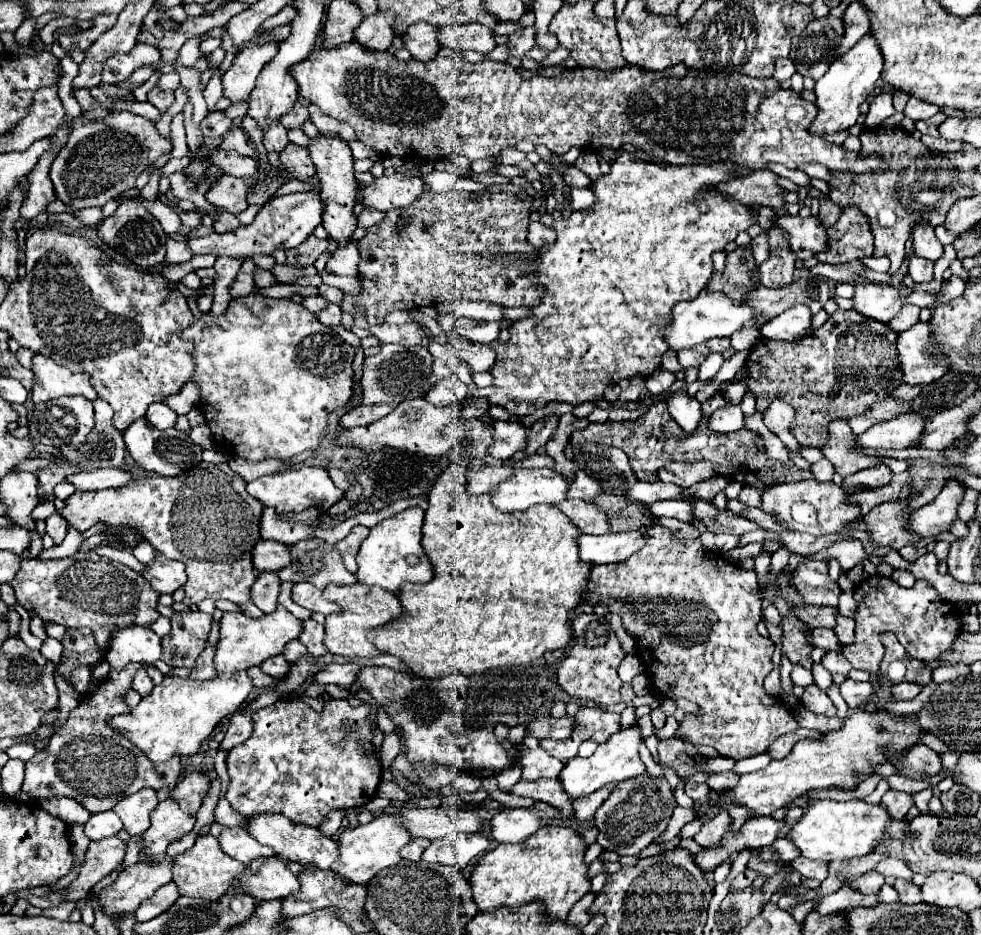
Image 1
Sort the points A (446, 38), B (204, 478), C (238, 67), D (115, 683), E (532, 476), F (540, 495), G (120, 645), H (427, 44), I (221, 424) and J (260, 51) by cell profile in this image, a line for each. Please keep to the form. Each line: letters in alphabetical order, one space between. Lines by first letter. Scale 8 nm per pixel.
A
B
C J
D
E F
G
H
I

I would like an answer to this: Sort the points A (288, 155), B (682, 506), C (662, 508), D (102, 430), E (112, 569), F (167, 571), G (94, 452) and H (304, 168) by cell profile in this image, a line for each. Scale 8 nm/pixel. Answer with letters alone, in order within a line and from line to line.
A H
B C
D G
E
F

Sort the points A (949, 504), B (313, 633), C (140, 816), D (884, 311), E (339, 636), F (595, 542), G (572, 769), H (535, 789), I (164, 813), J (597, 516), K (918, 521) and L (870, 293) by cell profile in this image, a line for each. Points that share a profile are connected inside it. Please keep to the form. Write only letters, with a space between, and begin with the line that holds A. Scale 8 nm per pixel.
A K
B
C
D L
E
F
G
H
I
J

